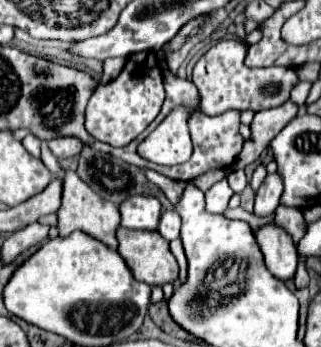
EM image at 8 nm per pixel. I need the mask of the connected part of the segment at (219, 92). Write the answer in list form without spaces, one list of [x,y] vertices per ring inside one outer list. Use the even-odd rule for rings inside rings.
[[[221,39],[221,41],[217,41],[217,47],[211,47],[196,62],[192,72],[192,82],[199,89],[199,95],[203,99],[199,103],[203,113],[219,115],[229,109],[261,111],[261,109],[271,109],[271,107],[277,107],[277,105],[289,101],[289,91],[299,83],[295,69],[289,69],[289,67],[247,67],[245,65],[247,49],[249,49],[249,45],[241,39]],[[267,83],[281,85],[281,89],[275,97],[265,97],[261,93],[261,85],[267,85]]]

